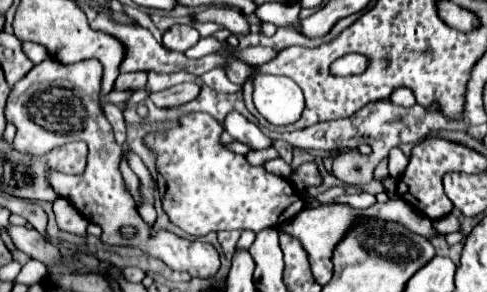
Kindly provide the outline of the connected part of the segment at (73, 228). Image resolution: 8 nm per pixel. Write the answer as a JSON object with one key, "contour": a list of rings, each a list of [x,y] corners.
{"contour":[[[57,198],[53,202],[53,212],[61,230],[67,230],[75,236],[87,236],[89,220],[81,212],[77,212],[65,198]]]}

